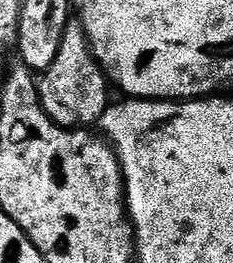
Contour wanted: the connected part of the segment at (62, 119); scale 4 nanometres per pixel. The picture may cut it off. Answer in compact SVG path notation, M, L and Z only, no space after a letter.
M70 21L65 27L59 54L40 76L39 102L41 107L60 127L89 129L100 124L103 113L111 102L111 84L105 70L97 63L87 33L80 22Z

